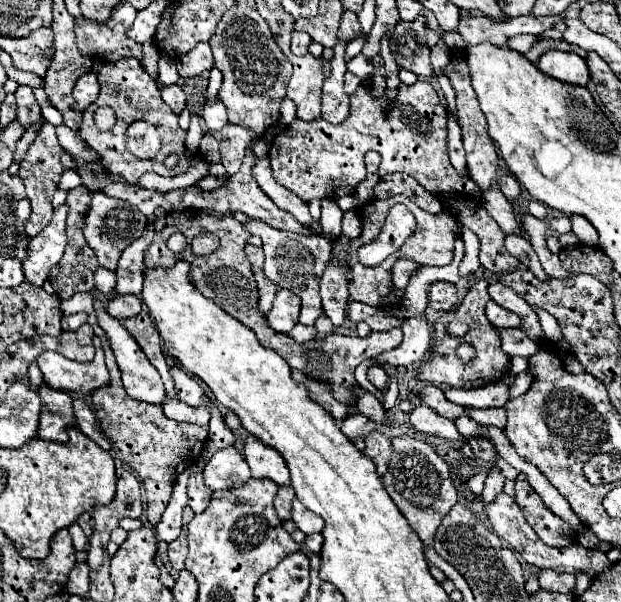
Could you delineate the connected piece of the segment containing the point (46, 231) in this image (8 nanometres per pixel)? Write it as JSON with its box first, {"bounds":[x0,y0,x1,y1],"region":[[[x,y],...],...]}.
{"bounds":[23,204,67,286],"region":[[[63,204],[55,210],[51,222],[35,238],[29,238],[27,258],[23,260],[23,272],[25,278],[35,286],[43,286],[49,270],[63,256],[67,244],[65,218],[67,218],[67,206]]]}

